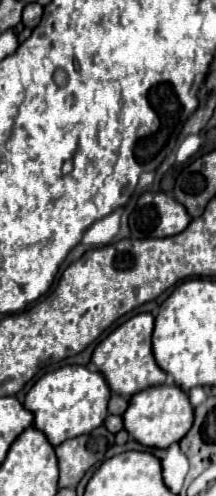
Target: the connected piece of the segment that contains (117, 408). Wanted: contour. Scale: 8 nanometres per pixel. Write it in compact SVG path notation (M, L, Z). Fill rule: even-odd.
M113 395L111 401L109 401L109 413L113 415L123 415L129 407L129 399L127 397L121 397L121 395Z

